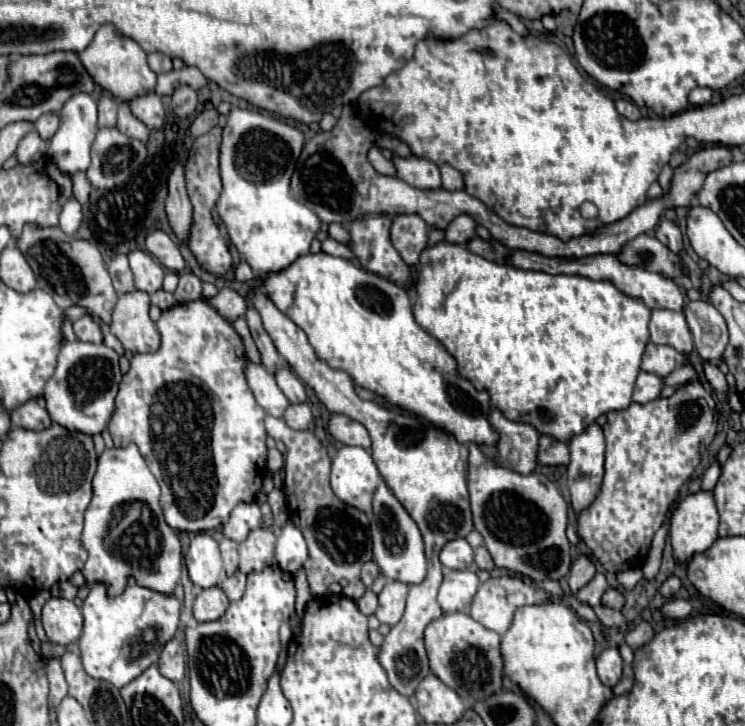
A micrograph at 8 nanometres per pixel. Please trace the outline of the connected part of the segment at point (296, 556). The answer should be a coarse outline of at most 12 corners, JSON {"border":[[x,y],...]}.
{"border":[[291,521],[277,537],[275,559],[287,573],[301,569],[307,543]]}

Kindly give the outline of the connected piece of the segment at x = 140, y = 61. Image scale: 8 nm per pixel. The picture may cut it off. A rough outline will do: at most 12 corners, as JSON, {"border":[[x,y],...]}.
{"border":[[103,25],[79,53],[121,101],[151,93],[157,75],[133,39]]}

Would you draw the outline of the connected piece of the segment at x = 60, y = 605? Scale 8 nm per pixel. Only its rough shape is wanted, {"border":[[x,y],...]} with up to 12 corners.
{"border":[[69,599],[43,605],[43,629],[53,643],[81,635],[83,617]]}

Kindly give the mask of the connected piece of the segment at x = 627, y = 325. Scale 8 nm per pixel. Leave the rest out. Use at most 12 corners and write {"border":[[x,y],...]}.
{"border":[[439,241],[415,321],[507,419],[627,409],[647,305]]}

